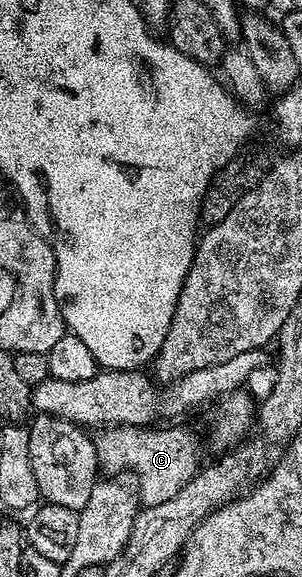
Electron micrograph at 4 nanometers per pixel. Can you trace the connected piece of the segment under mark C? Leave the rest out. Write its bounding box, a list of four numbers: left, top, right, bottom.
[93,424,200,508]

